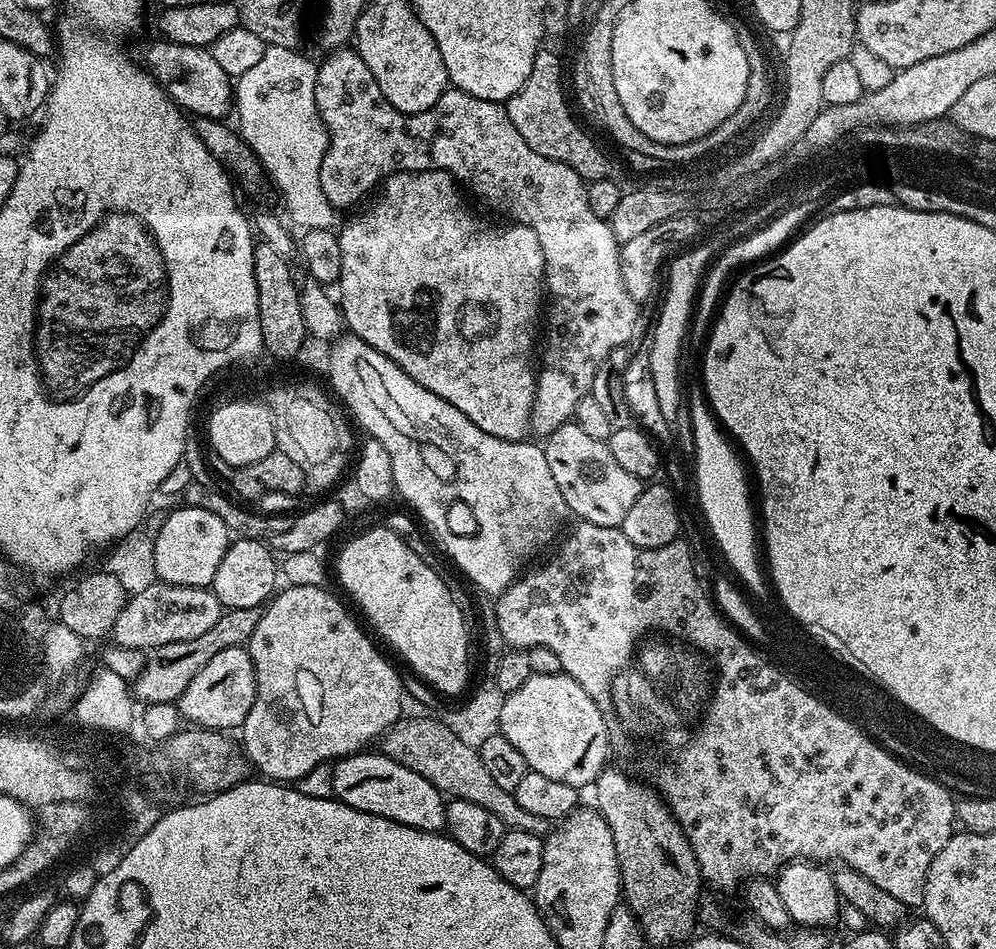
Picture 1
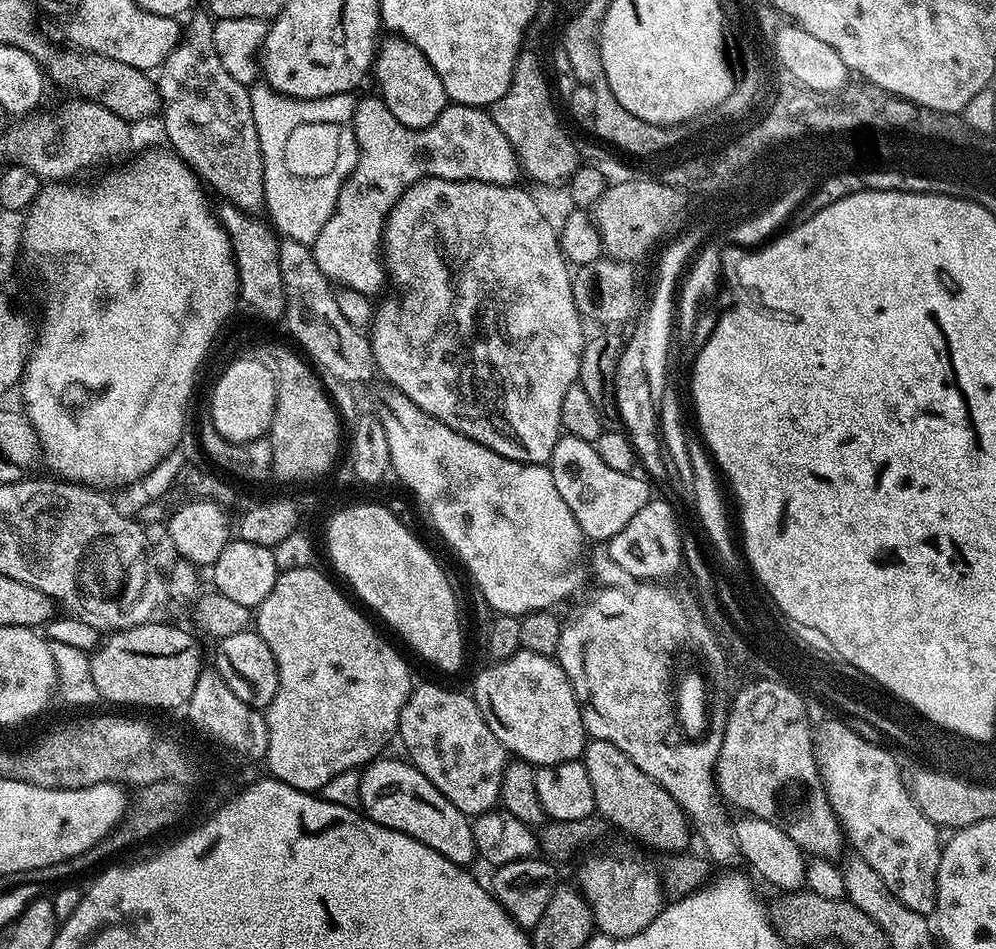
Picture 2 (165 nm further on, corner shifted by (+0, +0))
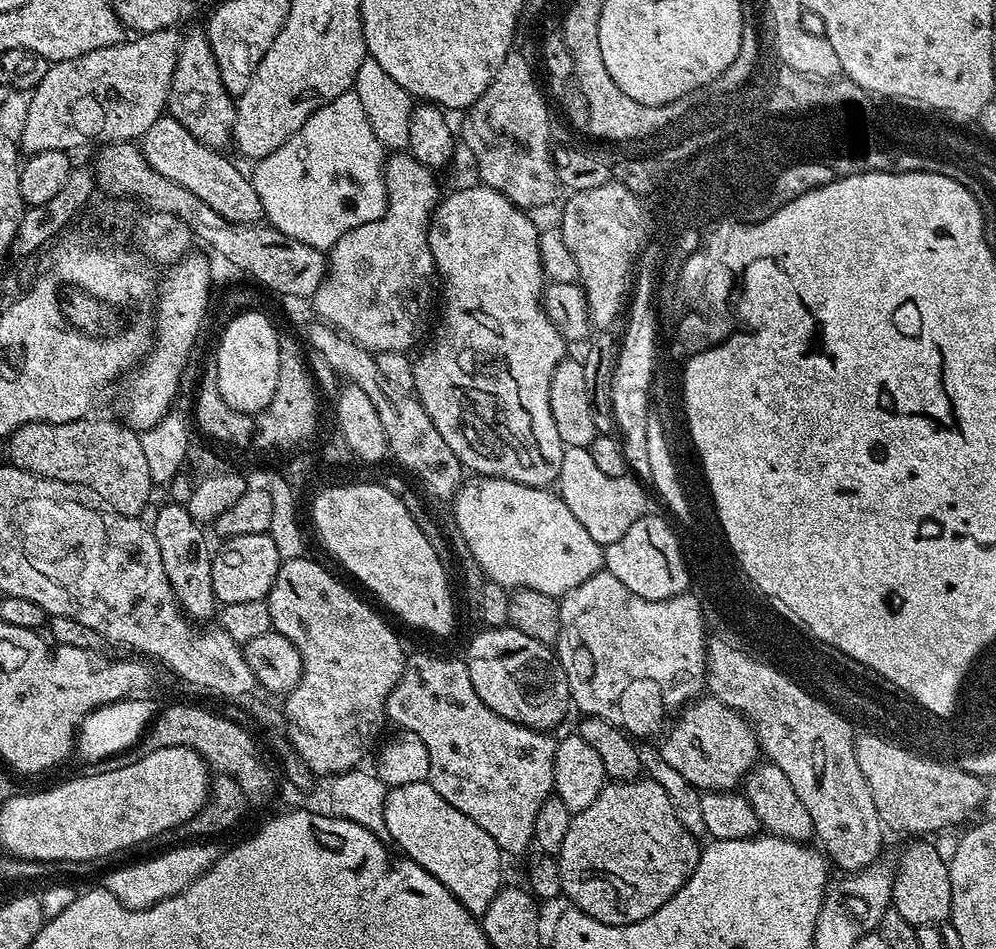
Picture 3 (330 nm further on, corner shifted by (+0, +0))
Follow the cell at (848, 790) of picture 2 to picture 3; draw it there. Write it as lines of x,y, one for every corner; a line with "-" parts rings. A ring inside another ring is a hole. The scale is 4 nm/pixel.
912,844
900,856
900,861
894,864
894,879
892,882
891,907
896,908
898,914
906,922
915,926
919,924
942,923
952,915
950,906
950,874
948,860
940,857
940,852
932,844

